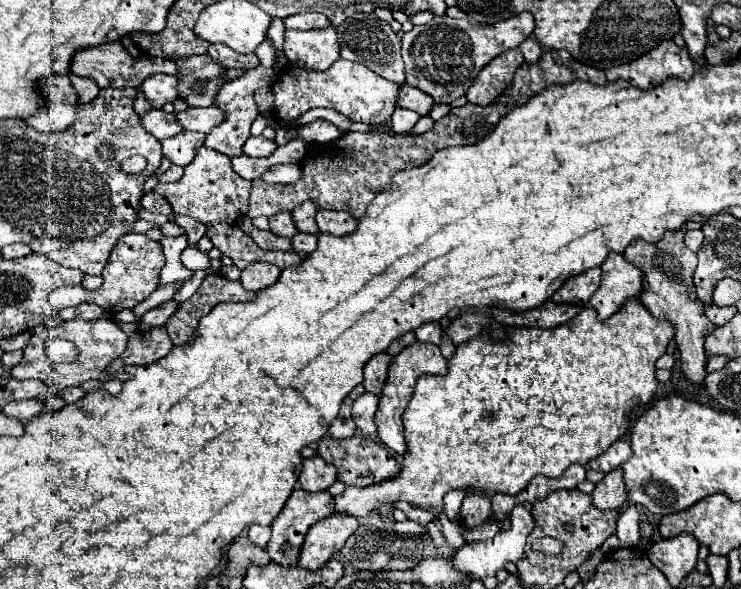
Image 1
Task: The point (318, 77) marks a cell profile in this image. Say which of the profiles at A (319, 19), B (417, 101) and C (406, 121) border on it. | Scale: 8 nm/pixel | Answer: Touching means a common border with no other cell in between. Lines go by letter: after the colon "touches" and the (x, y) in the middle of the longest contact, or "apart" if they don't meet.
A: apart
B: touches (396, 96)
C: touches (392, 115)

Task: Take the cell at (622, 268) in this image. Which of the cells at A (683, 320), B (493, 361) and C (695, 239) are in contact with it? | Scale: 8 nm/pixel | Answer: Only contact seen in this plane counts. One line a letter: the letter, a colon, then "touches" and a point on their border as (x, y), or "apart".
A: touches (638, 270)
B: touches (611, 314)
C: apart

